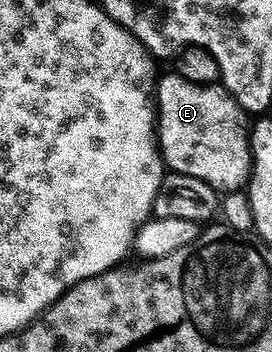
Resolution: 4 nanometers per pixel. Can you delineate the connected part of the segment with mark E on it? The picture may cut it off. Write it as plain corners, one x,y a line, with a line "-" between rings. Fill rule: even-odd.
175,72
162,73
155,87
155,113
161,156
172,173
195,176
195,180
203,180
218,192
240,190
248,183
253,169
253,150
249,146
251,122
224,85
191,84

